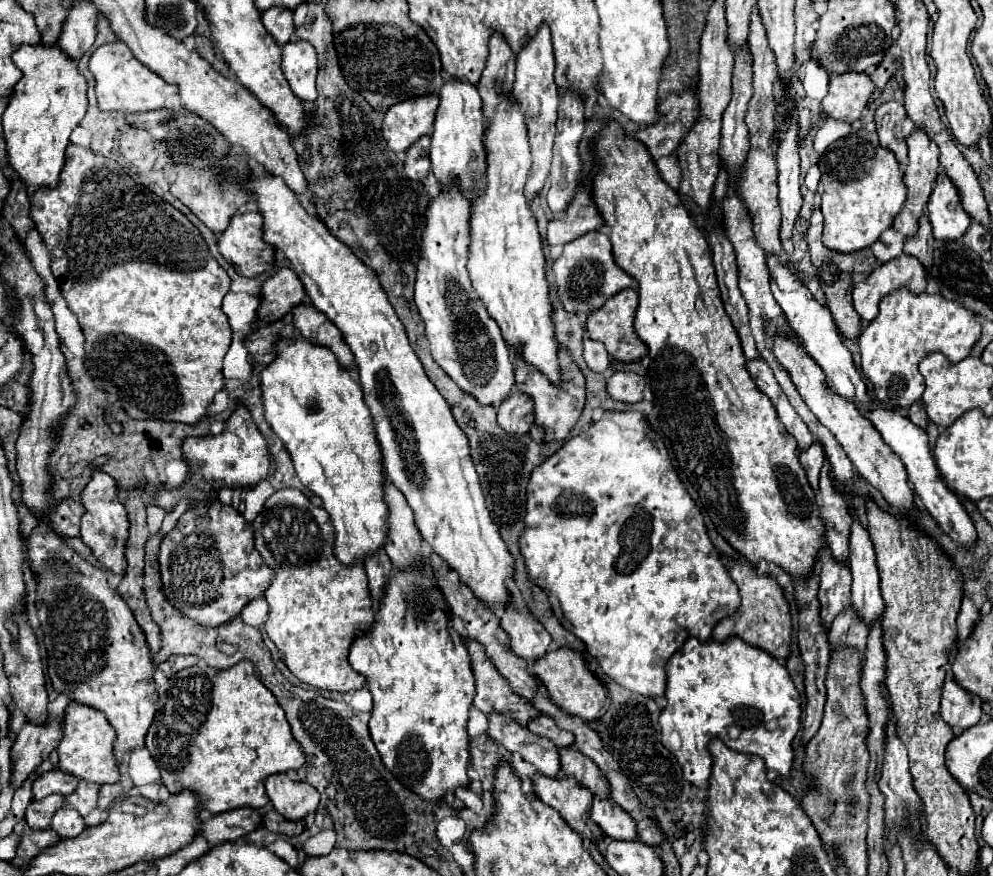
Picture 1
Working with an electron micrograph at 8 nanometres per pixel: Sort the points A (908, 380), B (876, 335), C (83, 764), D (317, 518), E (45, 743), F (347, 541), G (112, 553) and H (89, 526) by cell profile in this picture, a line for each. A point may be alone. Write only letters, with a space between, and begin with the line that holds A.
A B
C
D
E
F
G H

